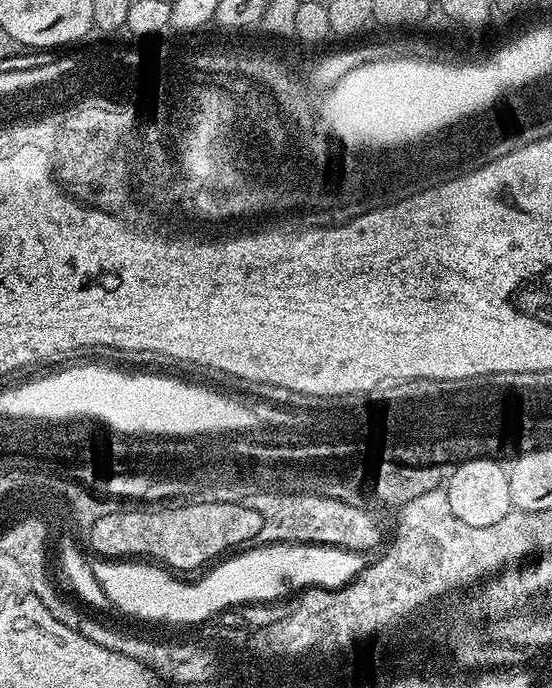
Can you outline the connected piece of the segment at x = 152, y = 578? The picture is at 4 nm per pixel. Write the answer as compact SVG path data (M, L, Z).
M270 543L252 547L244 550L249 552L241 551L221 559L213 572L205 571L204 577L193 584L188 584L179 575L170 580L172 572L156 562L137 562L133 559L128 565L117 565L113 559L100 558L95 561L94 567L98 582L110 598L113 609L121 608L126 615L137 616L140 620L203 625L216 612L233 606L280 602L287 592L295 594L306 588L340 588L356 579L366 563L363 552L325 544Z

